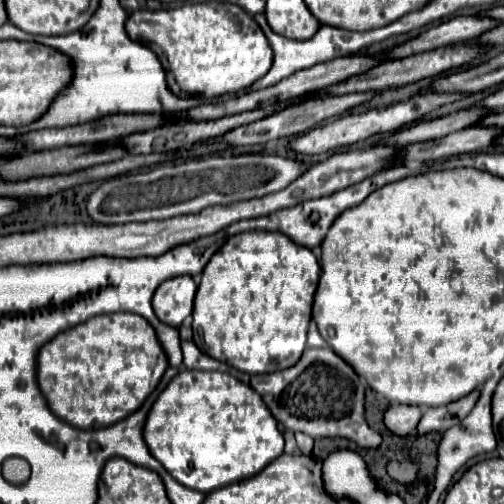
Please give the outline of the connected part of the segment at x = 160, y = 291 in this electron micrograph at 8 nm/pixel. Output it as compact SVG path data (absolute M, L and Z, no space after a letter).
M178 276L162 282L152 298L154 314L168 326L178 328L192 314L196 284L190 276Z

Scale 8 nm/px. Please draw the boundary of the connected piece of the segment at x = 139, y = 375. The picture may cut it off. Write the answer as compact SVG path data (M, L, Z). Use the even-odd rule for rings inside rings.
M104 314L60 332L38 350L36 380L50 410L80 430L116 424L136 412L168 368L154 328L138 314Z

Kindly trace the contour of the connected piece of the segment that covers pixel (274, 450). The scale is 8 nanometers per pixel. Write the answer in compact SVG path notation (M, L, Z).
M184 370L176 374L152 404L142 428L142 436L150 454L170 472L170 476L174 476L174 480L204 494L258 474L262 468L266 468L266 464L284 452L284 438L278 424L270 416L258 392L222 372Z

